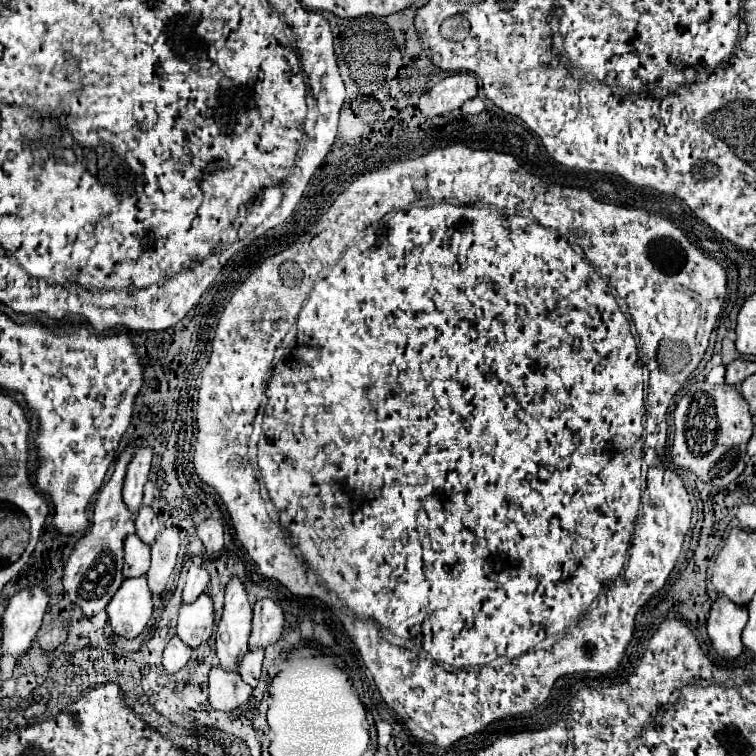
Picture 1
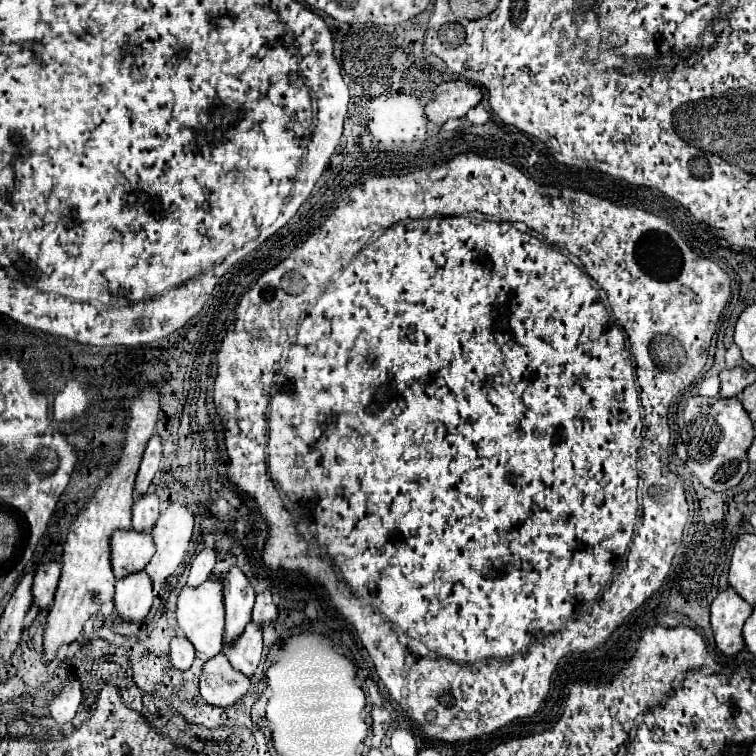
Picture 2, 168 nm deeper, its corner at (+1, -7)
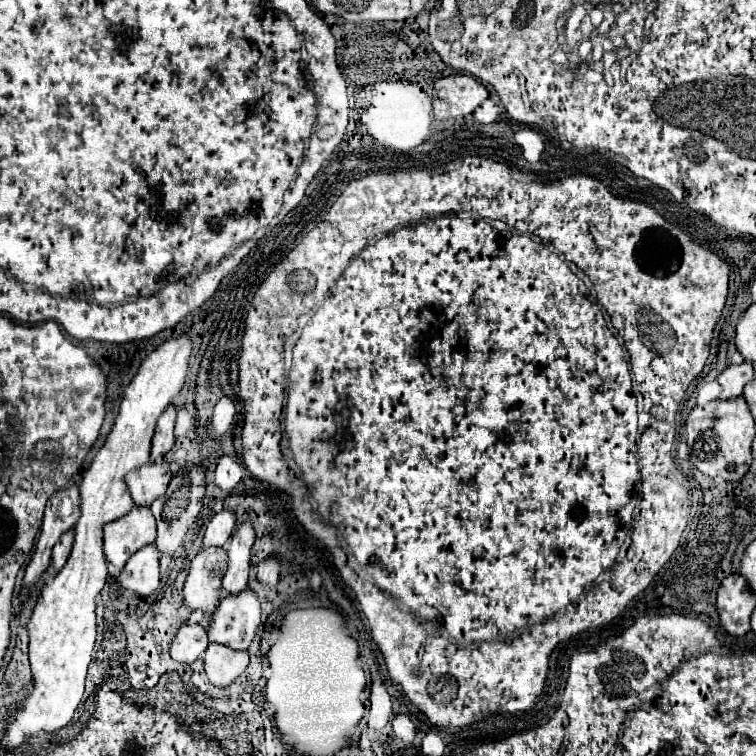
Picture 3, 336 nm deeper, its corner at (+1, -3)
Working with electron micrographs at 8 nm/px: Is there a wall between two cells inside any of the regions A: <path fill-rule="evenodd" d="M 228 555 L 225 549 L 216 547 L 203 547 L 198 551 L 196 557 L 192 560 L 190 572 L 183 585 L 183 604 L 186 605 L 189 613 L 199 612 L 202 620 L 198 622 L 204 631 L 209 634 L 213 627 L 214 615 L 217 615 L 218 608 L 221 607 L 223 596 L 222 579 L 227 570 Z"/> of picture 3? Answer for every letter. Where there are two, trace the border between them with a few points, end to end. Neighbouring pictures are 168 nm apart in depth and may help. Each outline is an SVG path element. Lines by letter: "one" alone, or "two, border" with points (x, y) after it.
A: one

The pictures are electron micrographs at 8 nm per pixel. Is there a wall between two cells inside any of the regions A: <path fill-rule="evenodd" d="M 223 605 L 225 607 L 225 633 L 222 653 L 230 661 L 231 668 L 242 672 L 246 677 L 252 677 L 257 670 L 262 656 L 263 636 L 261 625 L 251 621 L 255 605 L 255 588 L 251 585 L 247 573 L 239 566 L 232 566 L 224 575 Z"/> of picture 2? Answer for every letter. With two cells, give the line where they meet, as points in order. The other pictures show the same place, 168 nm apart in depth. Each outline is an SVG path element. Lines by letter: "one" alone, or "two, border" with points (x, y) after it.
A: two, border (250, 620), (233, 642), (225, 643)

